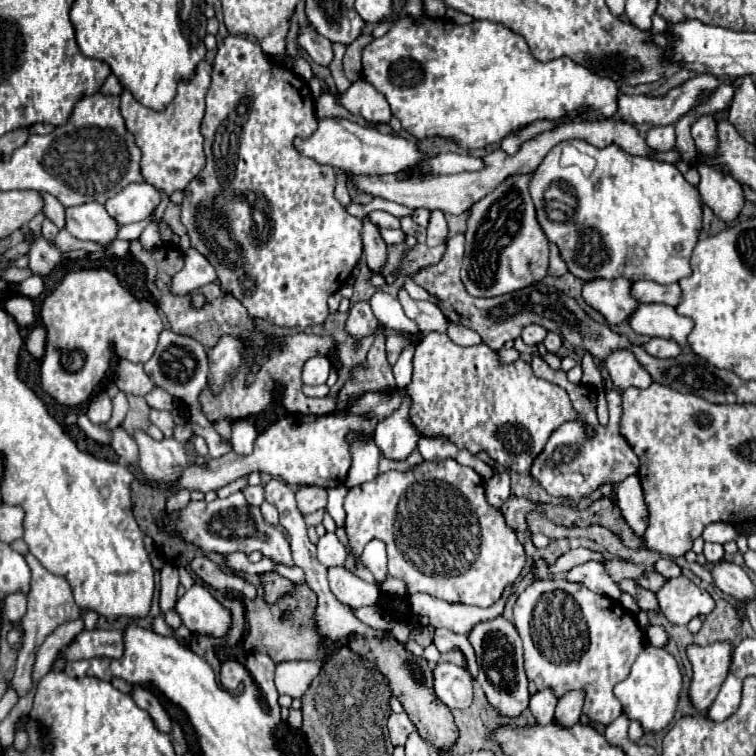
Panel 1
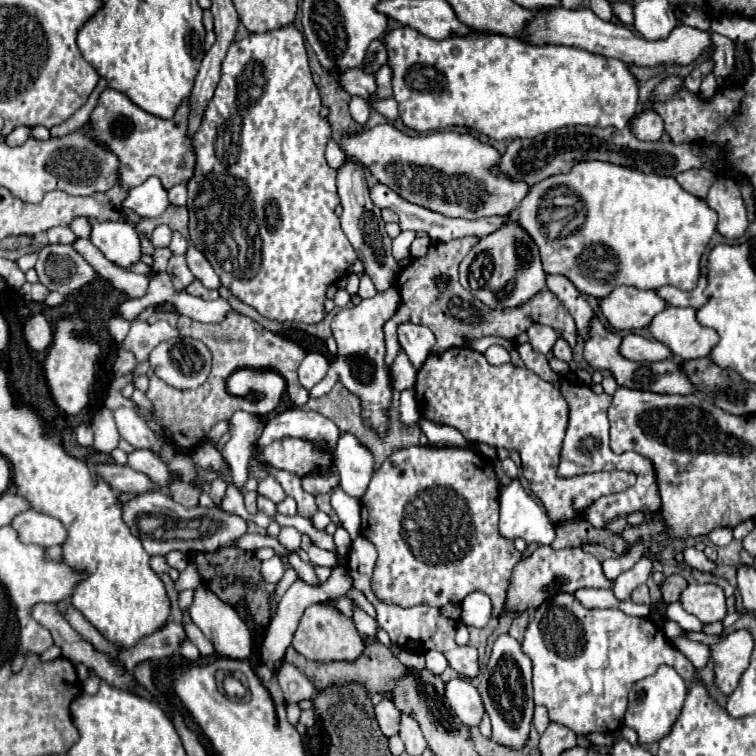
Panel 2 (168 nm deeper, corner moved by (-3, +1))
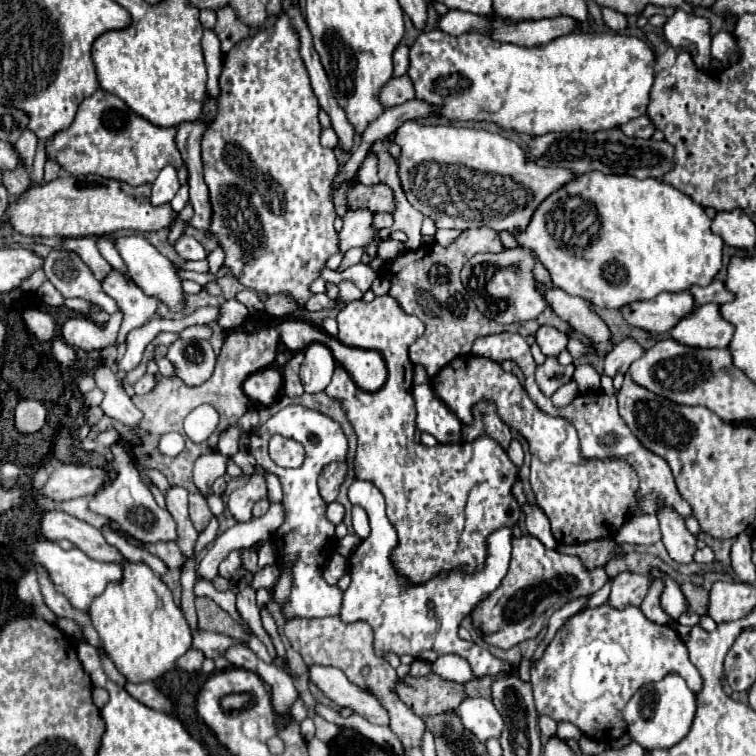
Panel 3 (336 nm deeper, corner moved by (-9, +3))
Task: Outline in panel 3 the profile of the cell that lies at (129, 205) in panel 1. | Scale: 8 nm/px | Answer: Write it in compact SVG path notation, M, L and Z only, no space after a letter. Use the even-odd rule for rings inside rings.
M164 166L160 170L160 176L154 180L152 184L152 204L160 206L166 204L174 198L174 194L178 192L180 182L178 182L178 174L174 166Z

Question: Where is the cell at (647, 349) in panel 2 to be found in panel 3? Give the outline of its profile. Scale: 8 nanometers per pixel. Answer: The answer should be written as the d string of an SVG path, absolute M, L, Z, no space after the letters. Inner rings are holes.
M626 338L620 344L616 344L612 348L612 352L606 354L606 358L604 358L604 372L602 374L610 376L610 378L614 378L616 374L624 374L624 372L628 372L630 364L634 360L638 360L642 354L644 354L642 346L638 346L632 338Z

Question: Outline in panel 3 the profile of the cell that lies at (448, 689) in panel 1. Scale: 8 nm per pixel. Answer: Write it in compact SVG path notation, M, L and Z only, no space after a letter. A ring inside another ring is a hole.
M466 698L458 708L458 716L464 728L470 730L482 744L492 738L498 740L504 730L502 714L486 698Z

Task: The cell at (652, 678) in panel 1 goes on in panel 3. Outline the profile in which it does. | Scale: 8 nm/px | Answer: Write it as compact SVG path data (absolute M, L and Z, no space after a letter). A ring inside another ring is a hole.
M668 674L660 682L642 686L622 710L622 718L626 722L628 734L644 750L652 750L652 748L668 750L676 746L690 732L694 714L696 714L696 696L690 692L686 682L676 674Z

